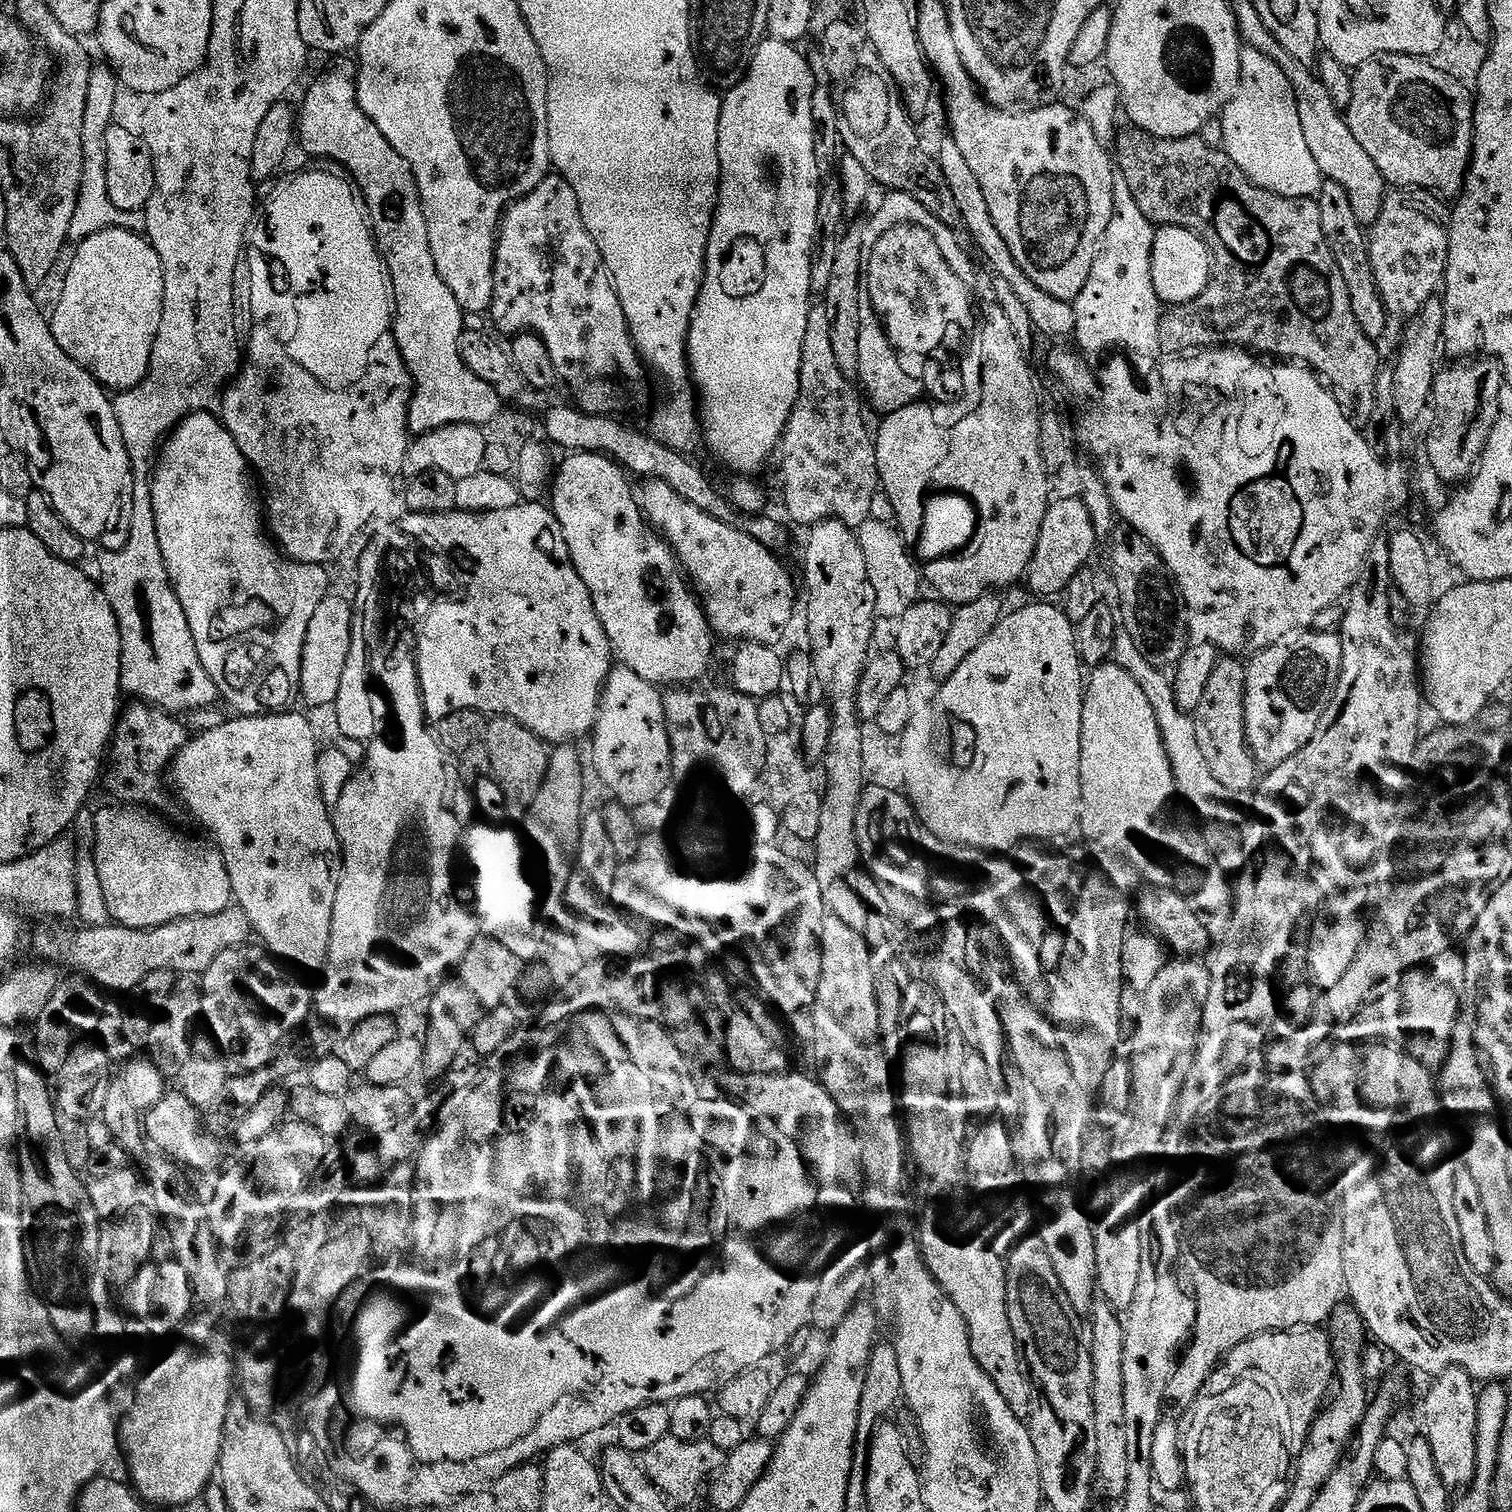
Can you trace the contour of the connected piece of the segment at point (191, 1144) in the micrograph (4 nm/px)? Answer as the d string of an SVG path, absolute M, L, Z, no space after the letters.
M169 1091L154 1107L143 1113L145 1134L153 1147L185 1169L197 1168L200 1172L208 1172L219 1164L224 1156L224 1148L218 1137L200 1129L200 1116L201 1109L190 1098L186 1098L183 1092Z

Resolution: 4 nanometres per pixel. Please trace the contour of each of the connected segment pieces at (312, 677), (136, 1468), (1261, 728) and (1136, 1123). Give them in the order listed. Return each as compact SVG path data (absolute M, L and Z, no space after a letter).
M329 594L324 596L310 618L303 642L298 694L312 708L331 707L336 703L346 654L351 646L352 614L353 603L348 598Z
M206 1321L187 1325L189 1344L172 1348L148 1373L135 1381L136 1397L128 1408L124 1420L118 1424L118 1444L128 1455L128 1472L132 1475L131 1487L137 1496L149 1506L176 1508L179 1504L199 1501L213 1483L220 1467L222 1430L227 1406L234 1395L236 1366L234 1348L224 1336L219 1336Z
M1315 630L1284 636L1247 661L1246 738L1261 769L1276 768L1286 758L1294 758L1314 738L1314 730L1336 693L1341 666L1339 635Z
M1172 958L1169 959L1154 978L1150 990L1144 996L1144 1008L1140 1012L1140 1019L1134 1025L1136 1033L1132 1036L1132 1101L1129 1112L1111 1133L1112 1160L1122 1167L1128 1168L1131 1164L1144 1164L1155 1156L1161 1155L1164 1147L1166 1126L1172 1120L1174 1106L1178 1102L1178 1094L1190 1074L1190 1066L1194 1066L1198 1034L1204 1027L1204 1007L1206 998L1210 994L1210 974L1208 964L1200 958Z

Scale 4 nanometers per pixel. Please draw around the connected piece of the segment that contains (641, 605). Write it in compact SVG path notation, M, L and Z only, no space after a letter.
M573 452L565 457L561 464L559 461L554 472L554 479L550 484L550 497L552 496L550 507L562 526L562 532L570 550L572 565L578 570L582 582L586 582L586 586L590 590L594 610L606 630L615 655L624 664L630 666L636 674L642 674L642 678L646 678L646 682L657 686L665 686L664 684L668 684L667 686L692 686L703 681L700 679L703 678L704 671L712 664L712 640L714 641L712 627L708 625L708 613L705 612L704 605L699 595L694 591L693 585L686 579L685 573L680 567L680 561L676 559L676 553L672 551L672 545L650 523L634 488L632 492L631 482L633 483L633 481L630 479L629 473L611 456L605 456L598 452Z

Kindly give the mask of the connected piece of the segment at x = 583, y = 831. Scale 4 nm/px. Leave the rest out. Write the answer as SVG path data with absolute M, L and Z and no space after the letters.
M587 811L580 825L580 853L574 869L571 882L565 892L565 903L578 911L588 912L588 920L580 920L574 926L578 949L585 961L610 960L613 958L636 958L646 948L646 940L640 937L640 932L631 919L625 918L615 907L597 908L598 899L609 899L613 888L615 874L620 861L611 845L610 834L607 833L606 822L601 811Z

